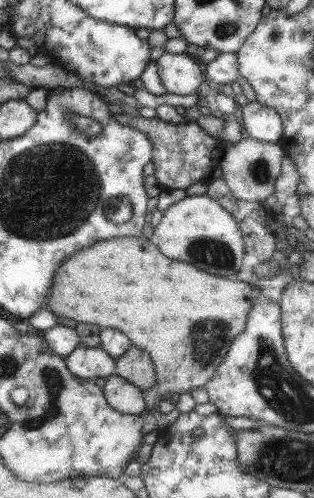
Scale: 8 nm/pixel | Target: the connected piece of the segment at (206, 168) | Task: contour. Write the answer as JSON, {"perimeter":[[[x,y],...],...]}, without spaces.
{"perimeter":[[[121,113],[116,115],[120,124],[130,126],[131,129],[141,131],[153,144],[153,176],[161,189],[186,190],[207,176],[217,162],[211,160],[213,150],[219,146],[219,140],[207,136],[196,122],[172,124],[161,121],[159,118],[142,118]]]}

